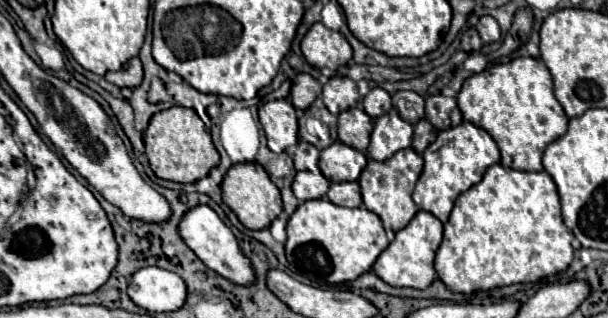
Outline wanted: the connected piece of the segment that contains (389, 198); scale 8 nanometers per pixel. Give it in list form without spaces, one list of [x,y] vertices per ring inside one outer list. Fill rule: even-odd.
[[[406,148],[406,150],[400,150],[398,154],[394,154],[392,158],[384,160],[384,162],[368,160],[366,168],[362,170],[362,174],[358,178],[358,184],[362,188],[364,206],[370,212],[380,216],[380,220],[382,220],[382,224],[384,224],[384,228],[390,236],[396,234],[398,230],[402,230],[418,212],[418,206],[412,200],[412,192],[414,192],[414,186],[420,178],[422,166],[424,166],[422,156],[416,154],[412,148]]]

